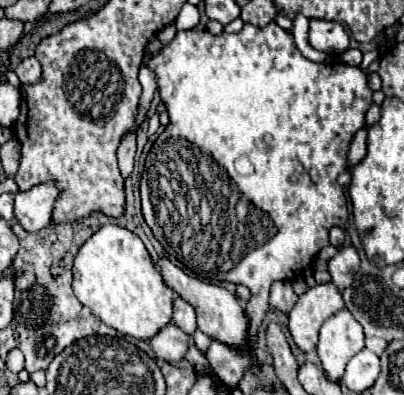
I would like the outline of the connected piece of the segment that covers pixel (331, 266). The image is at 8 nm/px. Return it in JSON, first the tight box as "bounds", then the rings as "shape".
{"bounds":[328,244,360,290],"shape":[[[352,244],[342,246],[338,250],[338,254],[328,262],[328,272],[332,276],[332,282],[340,290],[344,290],[348,284],[352,284],[354,274],[358,272],[358,268],[360,268],[360,258],[358,258],[358,252]]]}

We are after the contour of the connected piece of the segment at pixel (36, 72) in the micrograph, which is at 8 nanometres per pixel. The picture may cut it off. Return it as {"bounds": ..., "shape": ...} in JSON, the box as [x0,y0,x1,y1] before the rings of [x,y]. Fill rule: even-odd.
{"bounds":[16,56,42,84],"shape":[[[28,56],[28,58],[20,60],[20,64],[16,66],[16,74],[18,74],[20,82],[32,84],[32,82],[38,82],[40,80],[42,66],[40,66],[40,62],[34,56]]]}

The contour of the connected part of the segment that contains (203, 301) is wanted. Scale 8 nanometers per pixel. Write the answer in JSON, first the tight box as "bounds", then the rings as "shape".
{"bounds":[154,256,248,346],"shape":[[[158,256],[154,260],[156,268],[162,274],[162,280],[166,282],[168,288],[172,288],[178,296],[182,296],[190,306],[194,306],[196,316],[198,316],[198,328],[208,334],[214,340],[220,340],[224,344],[230,346],[244,346],[246,344],[246,332],[248,332],[248,318],[244,318],[244,308],[238,304],[236,296],[230,294],[226,288],[216,286],[216,284],[208,284],[202,280],[196,280],[188,274],[184,274],[178,266],[170,264],[168,258]]]}

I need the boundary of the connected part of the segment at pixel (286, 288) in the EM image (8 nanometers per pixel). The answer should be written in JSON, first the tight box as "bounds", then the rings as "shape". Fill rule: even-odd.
{"bounds":[270,280,298,314],"shape":[[[288,280],[272,284],[272,290],[270,290],[270,308],[272,310],[288,314],[294,308],[296,300],[298,300],[298,296],[294,294],[292,284]]]}

